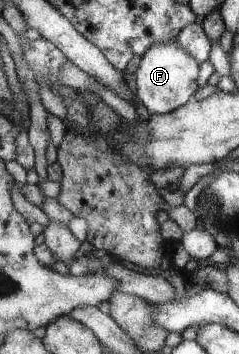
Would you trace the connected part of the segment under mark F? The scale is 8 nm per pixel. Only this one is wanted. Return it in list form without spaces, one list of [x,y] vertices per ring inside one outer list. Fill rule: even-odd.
[[[179,38],[153,44],[139,60],[140,64],[135,72],[135,95],[151,114],[175,111],[191,101],[193,94],[199,89],[201,63],[180,46]]]

